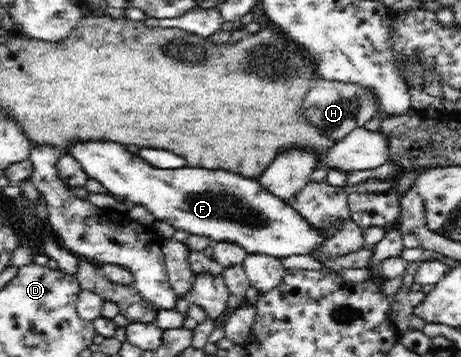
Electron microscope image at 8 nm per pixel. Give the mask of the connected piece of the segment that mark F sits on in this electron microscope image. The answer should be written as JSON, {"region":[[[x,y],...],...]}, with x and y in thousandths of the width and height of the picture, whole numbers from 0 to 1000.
{"region":[[[165,398],[141,417],[145,431],[176,462],[182,485],[232,527],[232,541],[275,566],[308,571],[325,591],[338,616],[364,622],[380,641],[449,661],[462,681],[503,678],[516,683],[540,711],[575,711],[599,723],[633,711],[659,711],[694,661],[677,650],[679,633],[655,611],[627,569],[581,538],[555,501],[542,501],[503,482],[419,471],[414,465],[371,473],[347,473],[325,462],[304,434],[280,426],[265,403],[243,398]]]}

